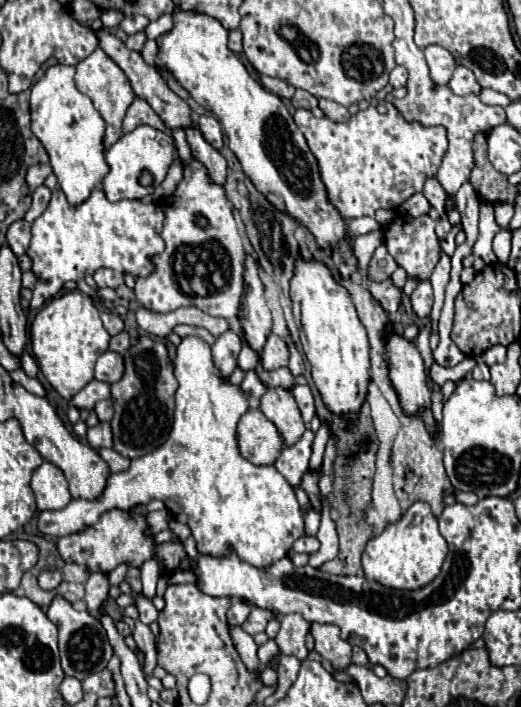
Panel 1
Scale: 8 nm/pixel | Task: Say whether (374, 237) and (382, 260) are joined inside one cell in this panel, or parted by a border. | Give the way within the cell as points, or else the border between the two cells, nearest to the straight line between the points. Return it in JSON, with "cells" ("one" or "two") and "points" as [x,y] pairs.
{"cells":"two","points":[[367,279],[368,267],[370,261],[372,260],[372,255],[374,254],[376,247],[379,247],[383,242]]}

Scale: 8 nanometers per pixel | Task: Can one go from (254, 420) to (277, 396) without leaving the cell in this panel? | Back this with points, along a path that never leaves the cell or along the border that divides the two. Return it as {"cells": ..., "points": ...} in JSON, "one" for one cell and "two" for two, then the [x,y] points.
{"cells":"two","points":[[257,404],[260,411],[276,425],[280,435],[283,435],[285,446]]}

